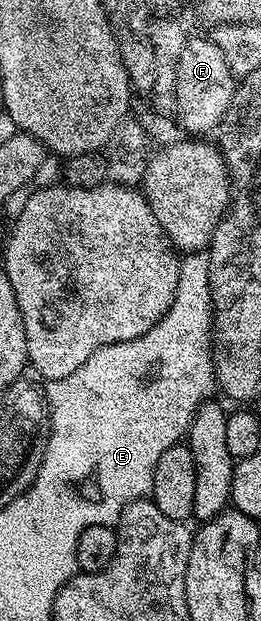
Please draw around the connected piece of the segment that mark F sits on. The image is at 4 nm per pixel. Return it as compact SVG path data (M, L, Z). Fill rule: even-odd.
M187 36L184 55L180 55L176 71L176 120L181 128L190 135L204 135L200 133L210 133L213 129L214 132L221 130L232 108L235 88L236 78L220 47L209 36Z

